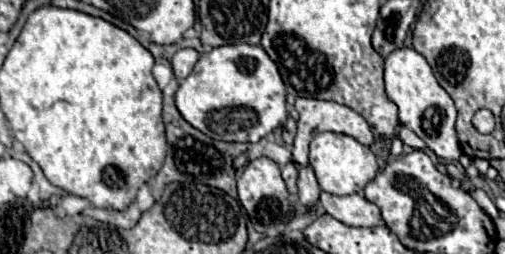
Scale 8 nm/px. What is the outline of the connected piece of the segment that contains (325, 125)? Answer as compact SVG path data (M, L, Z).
M297 98L295 100L295 110L299 112L299 120L297 120L297 136L295 136L295 144L293 144L293 160L303 164L303 166L309 164L309 160L307 160L309 142L313 140L313 136L317 132L331 130L331 132L347 134L347 136L355 138L357 142L361 142L365 146L371 146L375 142L373 130L367 126L367 122L347 106L341 106L337 102L327 102L327 100L315 100L315 98Z

